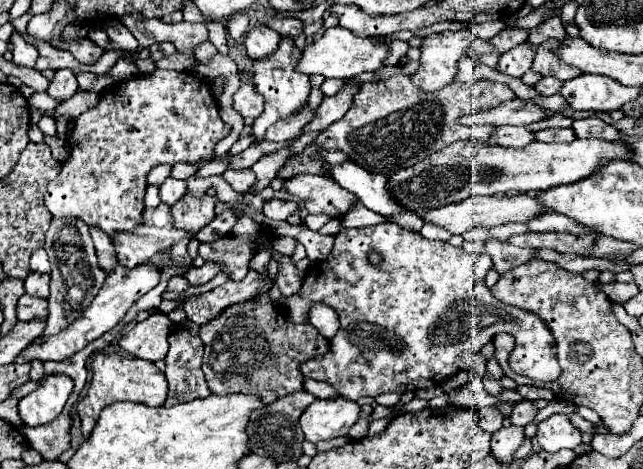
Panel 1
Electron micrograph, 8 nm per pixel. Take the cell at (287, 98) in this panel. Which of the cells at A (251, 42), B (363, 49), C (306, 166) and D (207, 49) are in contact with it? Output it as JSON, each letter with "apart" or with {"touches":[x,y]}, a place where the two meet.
{"A":{"touches":[270,54]},"B":{"touches":[297,64]},"C":"apart","D":"apart"}

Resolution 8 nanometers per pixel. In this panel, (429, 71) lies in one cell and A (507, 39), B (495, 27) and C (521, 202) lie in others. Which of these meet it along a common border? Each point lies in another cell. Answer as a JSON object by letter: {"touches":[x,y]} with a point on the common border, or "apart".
{"A":{"touches":[493,46]},"B":{"touches":[476,36]},"C":"apart"}

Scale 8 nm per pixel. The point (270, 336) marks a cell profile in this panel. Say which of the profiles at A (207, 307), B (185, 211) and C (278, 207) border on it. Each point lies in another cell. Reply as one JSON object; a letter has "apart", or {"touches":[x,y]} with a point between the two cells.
{"A":{"touches":[224,310]},"B":"apart","C":"apart"}

